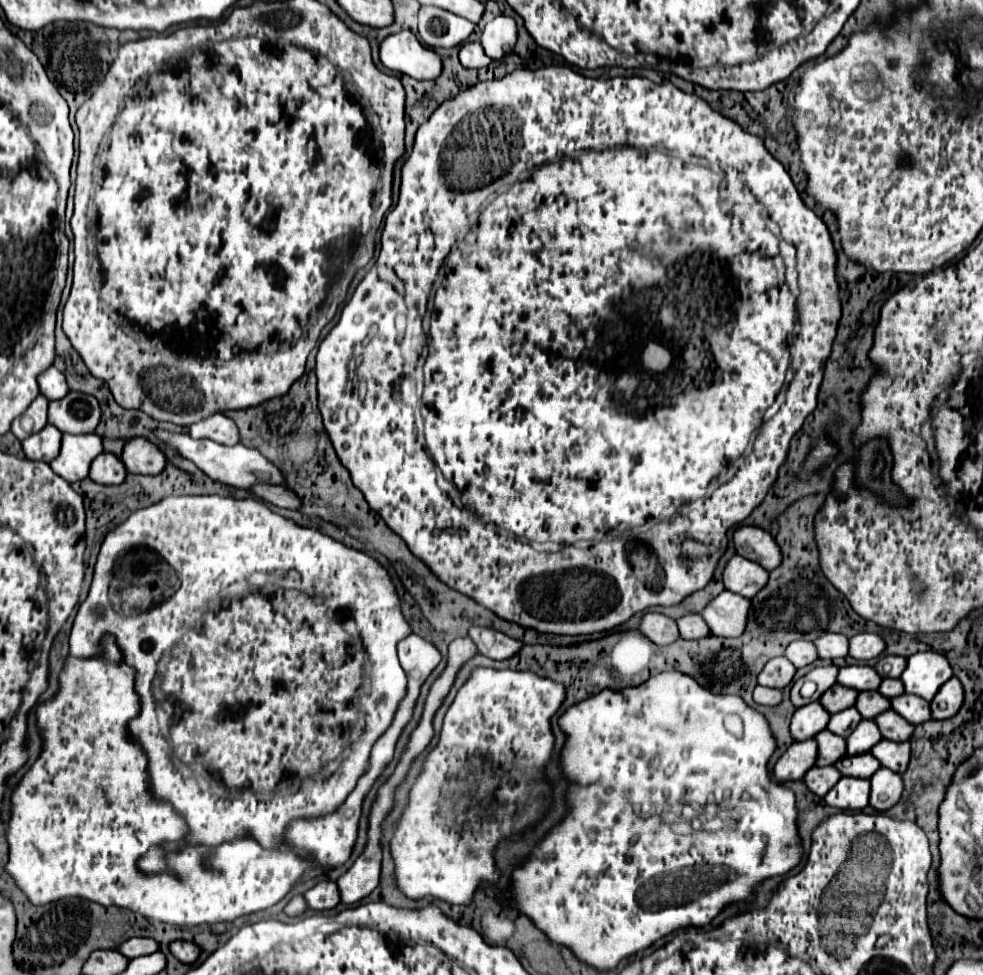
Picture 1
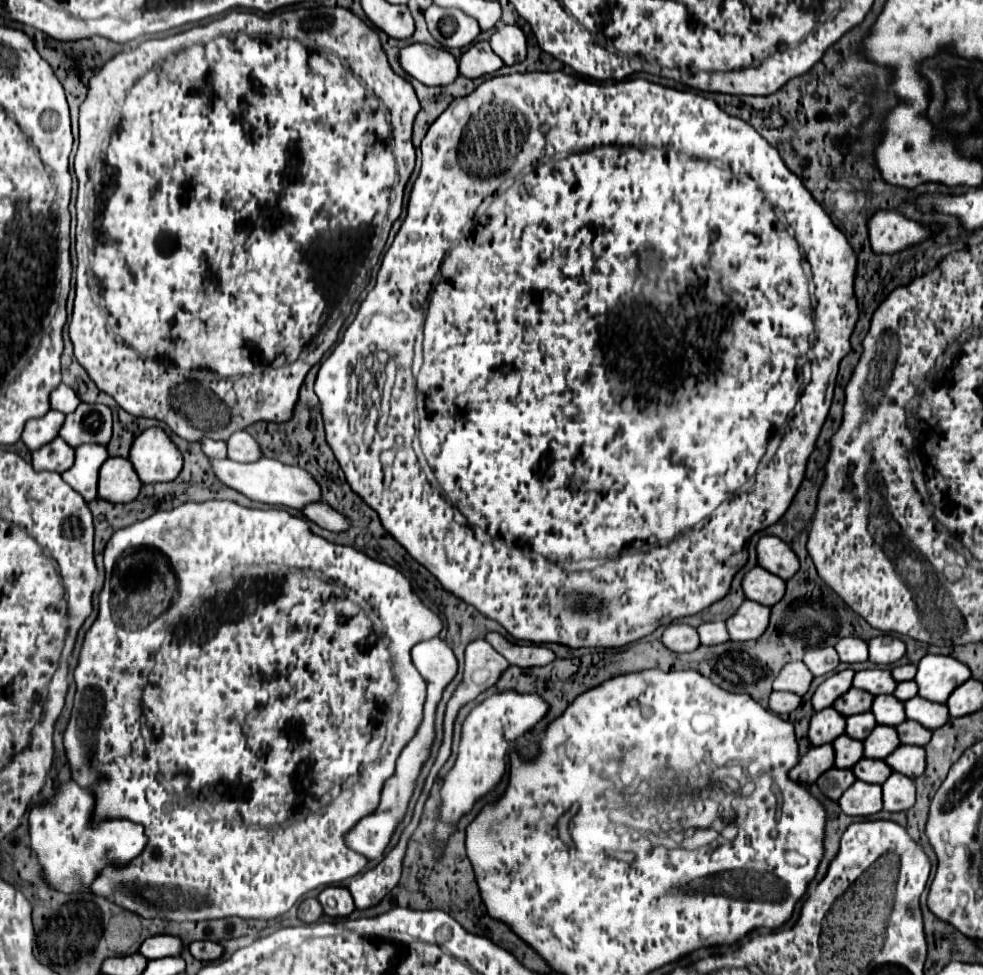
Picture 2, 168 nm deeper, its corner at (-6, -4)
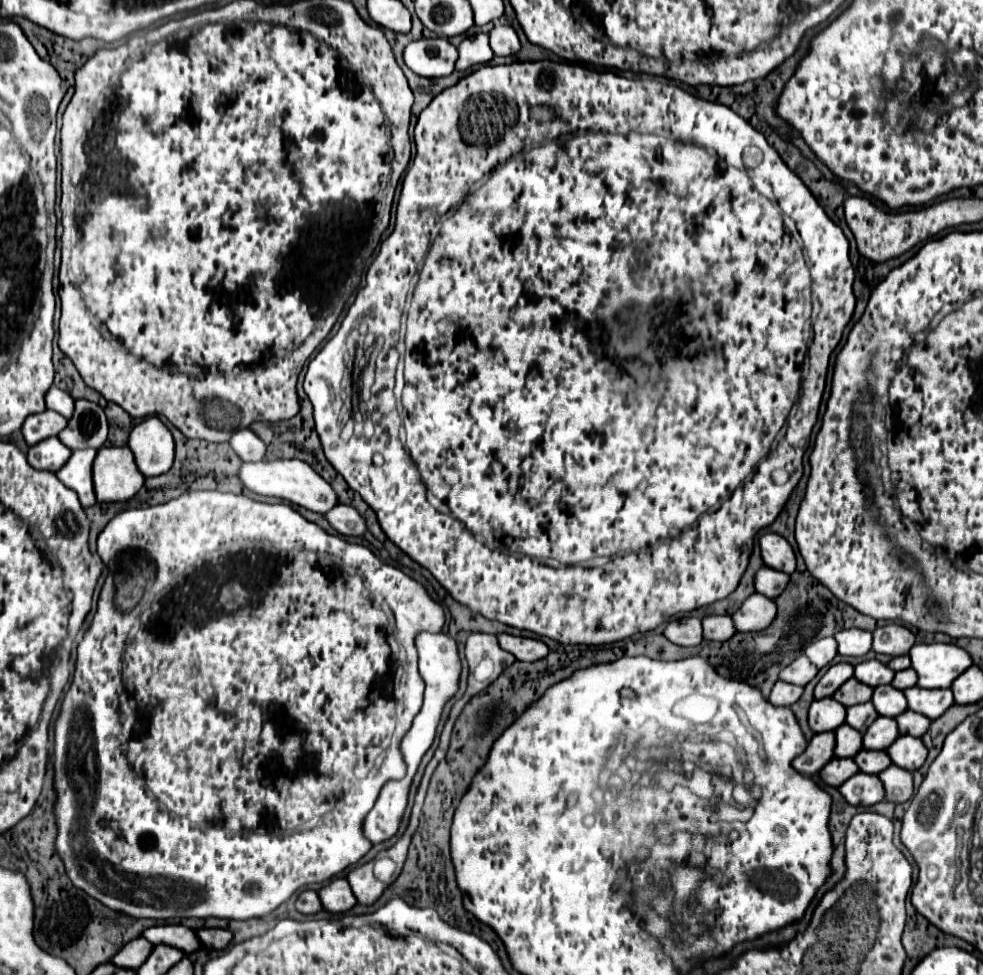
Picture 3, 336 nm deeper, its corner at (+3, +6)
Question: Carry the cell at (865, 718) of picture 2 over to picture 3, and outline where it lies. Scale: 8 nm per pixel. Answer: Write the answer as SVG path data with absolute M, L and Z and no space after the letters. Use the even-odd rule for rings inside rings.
M872 702L866 704L858 704L858 706L850 706L848 714L846 714L846 722L856 728L858 732L864 734L864 730L868 730L868 726L878 718L876 708L872 706Z

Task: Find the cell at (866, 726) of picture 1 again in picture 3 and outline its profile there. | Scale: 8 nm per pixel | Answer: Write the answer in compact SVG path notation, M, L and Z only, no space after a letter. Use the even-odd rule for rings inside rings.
M878 716L876 722L864 734L864 748L868 750L886 750L900 736L898 724L894 718Z

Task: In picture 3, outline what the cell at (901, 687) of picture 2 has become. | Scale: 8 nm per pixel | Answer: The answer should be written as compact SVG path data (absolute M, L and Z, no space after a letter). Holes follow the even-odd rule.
M912 668L896 672L892 686L894 686L894 688L898 688L898 690L906 690L906 688L912 688L912 686L916 686L916 672L914 672Z

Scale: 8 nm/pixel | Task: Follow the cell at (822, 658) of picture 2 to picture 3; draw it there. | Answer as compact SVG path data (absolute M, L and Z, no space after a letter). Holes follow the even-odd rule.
M822 638L818 642L812 642L808 648L806 648L806 656L810 658L812 664L816 664L818 668L826 666L832 662L832 658L838 654L836 650L836 640L834 638Z

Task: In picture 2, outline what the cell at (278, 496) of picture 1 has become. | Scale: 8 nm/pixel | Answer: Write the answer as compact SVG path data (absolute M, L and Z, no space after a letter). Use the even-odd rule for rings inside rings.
M313 502L307 504L305 510L301 510L305 518L309 518L311 522L315 522L317 526L331 530L331 532L343 532L349 528L345 516L341 516L337 510L333 510L329 504L325 502Z

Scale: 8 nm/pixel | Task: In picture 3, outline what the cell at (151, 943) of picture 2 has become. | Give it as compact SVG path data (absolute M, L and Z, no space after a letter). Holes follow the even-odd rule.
M166 924L166 926L152 926L148 930L144 930L142 934L148 942L152 944L168 944L168 946L176 946L178 950L182 950L184 954L192 954L196 950L202 948L202 942L200 938L196 938L196 930L192 928L186 928L186 926L172 926L172 924Z

